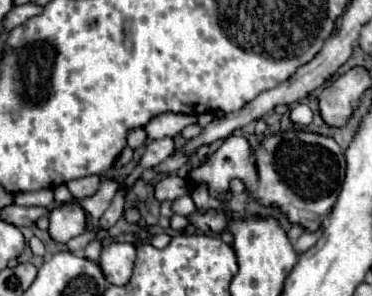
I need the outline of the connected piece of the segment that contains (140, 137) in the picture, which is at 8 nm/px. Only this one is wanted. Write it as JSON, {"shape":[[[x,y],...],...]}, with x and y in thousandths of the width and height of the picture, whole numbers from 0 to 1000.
{"shape":[[[382,429],[360,436],[360,443],[344,449],[344,497],[371,503],[371,497],[382,497],[392,483],[392,470],[398,470],[398,456],[392,456],[392,443]]]}

